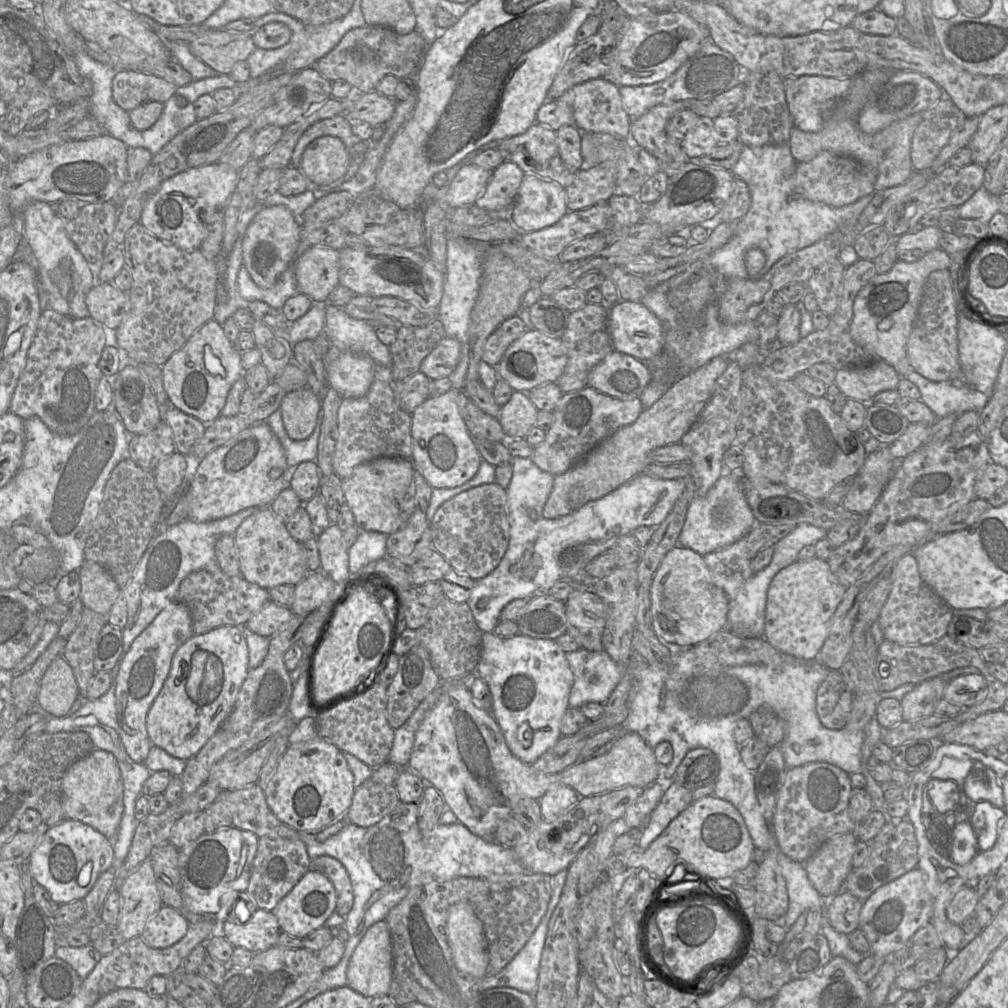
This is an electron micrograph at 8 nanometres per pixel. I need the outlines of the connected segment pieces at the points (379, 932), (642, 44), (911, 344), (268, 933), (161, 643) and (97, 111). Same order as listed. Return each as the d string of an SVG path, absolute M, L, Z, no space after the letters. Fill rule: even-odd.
M385 920L368 928L355 948L347 969L347 986L371 999L388 995L393 973L393 948L390 929Z
M677 11L628 19L615 57L604 78L618 87L642 86L665 80L710 37L709 31L687 14Z
M936 270L927 277L906 350L913 369L925 378L932 381L960 379L958 313L949 270Z
M257 909L246 923L224 921L223 936L234 946L253 953L266 951L277 945L281 929L276 916L263 909Z
M173 601L134 640L123 657L115 689L119 734L128 756L137 763L145 762L152 746L146 728L148 711L169 674L174 653L193 635L192 618L188 608L178 601Z
M79 51L74 57L82 78L87 78L92 83L90 116L102 124L107 133L123 141L129 149L139 147L137 143L142 131L133 126L128 112L112 96L112 80L120 70L95 60L84 51Z

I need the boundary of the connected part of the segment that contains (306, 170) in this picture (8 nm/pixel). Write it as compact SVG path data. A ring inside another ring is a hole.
M322 136L305 149L300 172L307 188L318 200L331 193L329 189L337 186L337 182L345 177L348 165L349 155L344 143L334 136ZM313 183L321 187L314 187Z

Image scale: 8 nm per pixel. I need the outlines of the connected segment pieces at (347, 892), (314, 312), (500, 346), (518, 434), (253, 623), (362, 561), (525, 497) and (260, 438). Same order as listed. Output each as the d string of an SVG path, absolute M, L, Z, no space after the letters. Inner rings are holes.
M320 856L310 860L310 870L318 871L332 882L336 895L336 912L347 916L354 904L354 893L346 868L331 856Z
M313 303L302 317L290 323L289 343L292 346L303 340L314 340L324 331L325 303Z
M518 317L506 319L486 340L482 360L495 367L507 348L527 331L525 323Z
M514 391L508 403L502 406L500 411L499 423L509 438L523 438L528 435L529 431L536 427L538 409L534 406L527 393Z
M268 601L245 626L258 635L270 638L293 616L289 607Z
M360 531L348 549L349 572L355 574L368 563L387 555L387 535L376 531Z
M513 457L511 460L511 465L513 468L513 475L512 475L510 484L508 488L506 489L507 497L508 497L508 505L509 505L509 523L510 523L509 545L505 552L505 555L503 556L497 568L494 569L486 577L475 581L475 585L467 601L478 627L482 630L483 633L494 631L496 625L500 622L501 611L511 601L516 599L531 598L532 596L537 594L544 594L544 592L549 590L558 581L563 579L570 579L570 580L574 579L580 572L585 571L585 567L592 559L594 559L601 553L613 547L620 536L630 534L632 533L633 530L641 526L656 526L657 527L658 525L660 525L664 521L666 516L669 514L669 512L671 511L676 501L683 495L683 491L684 491L684 479L660 479L660 478L650 476L648 474L639 474L635 476L633 479L621 485L620 487L616 488L612 492L603 496L602 498L585 503L579 509L574 510L571 514L568 514L563 517L559 517L556 519L547 519L543 515L543 510L549 498L549 495L553 489L554 476L548 472L541 470L530 458ZM528 509L535 510L537 514L536 520L532 520L529 517Z
M267 423L248 427L200 462L186 488L188 518L207 522L248 507L269 507L282 490L290 488L295 468L288 467L284 448Z

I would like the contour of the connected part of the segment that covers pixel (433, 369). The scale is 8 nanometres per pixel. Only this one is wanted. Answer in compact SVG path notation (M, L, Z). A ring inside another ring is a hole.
M444 337L423 360L420 372L430 380L448 377L456 368L461 355L461 345L458 340Z

